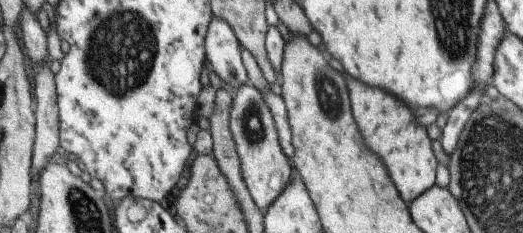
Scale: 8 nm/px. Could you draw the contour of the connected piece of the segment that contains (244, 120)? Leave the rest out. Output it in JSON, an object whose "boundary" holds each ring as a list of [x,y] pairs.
{"boundary":[[[242,84],[232,94],[229,110],[229,129],[232,135],[236,154],[240,162],[240,176],[252,198],[252,202],[260,211],[276,200],[292,179],[293,171],[289,159],[280,149],[277,132],[274,128],[274,118],[259,92],[251,84]]]}

